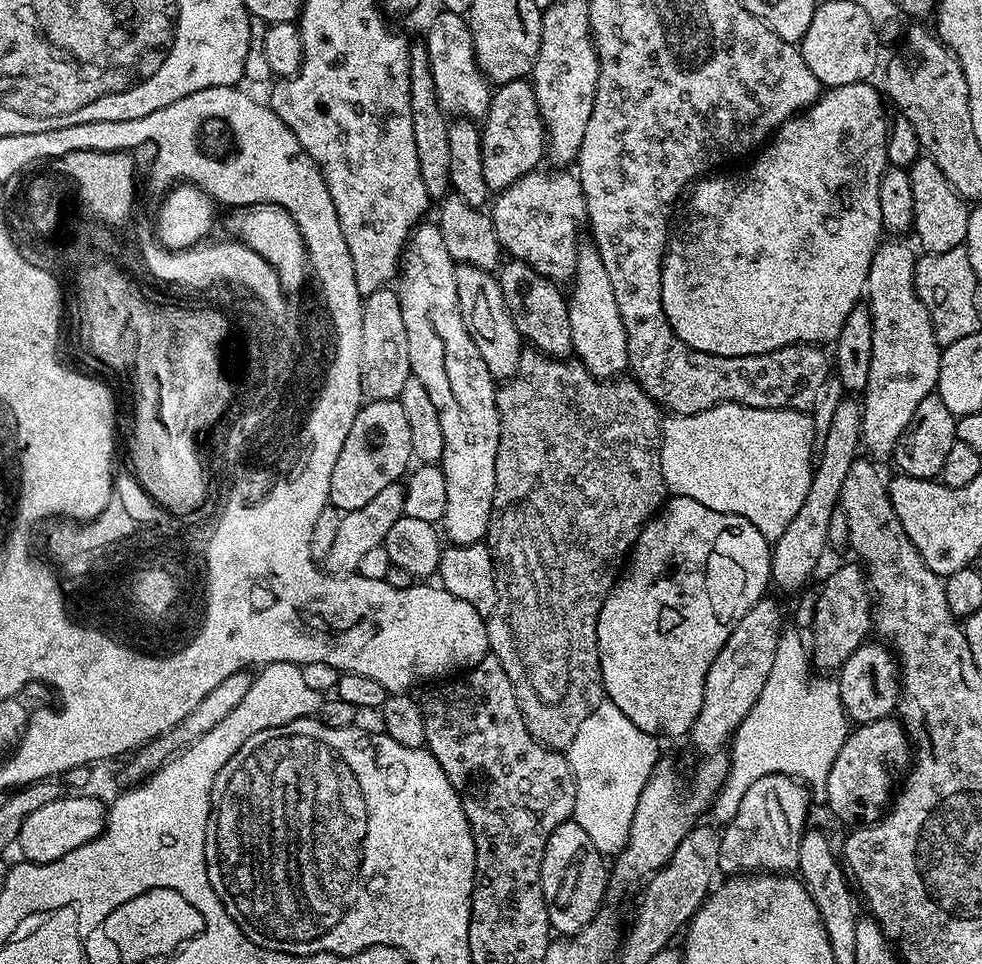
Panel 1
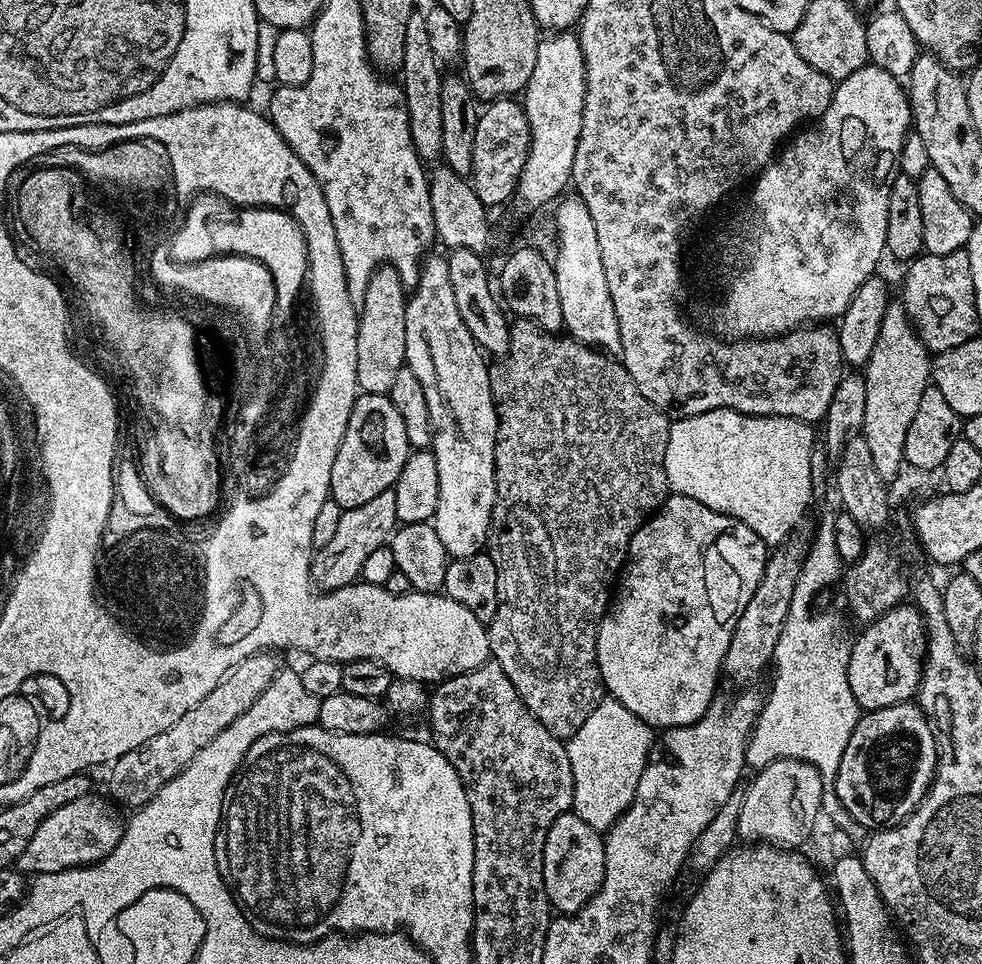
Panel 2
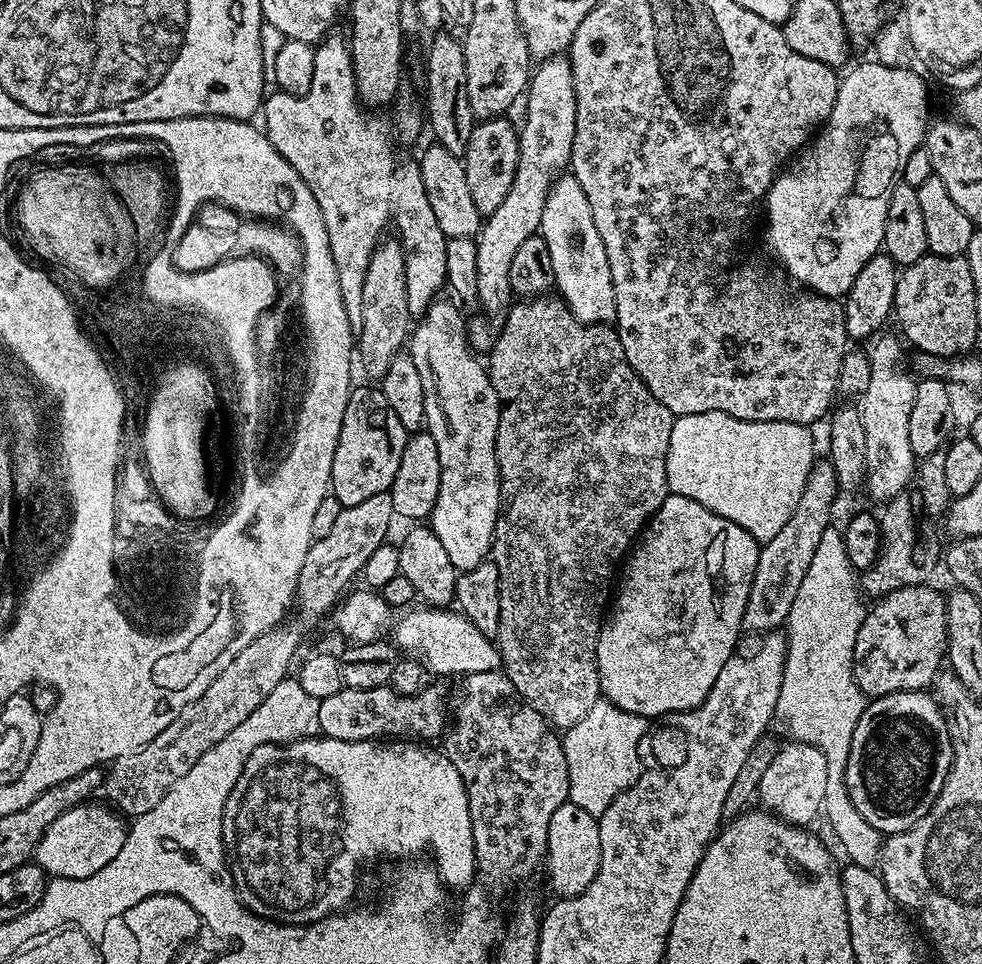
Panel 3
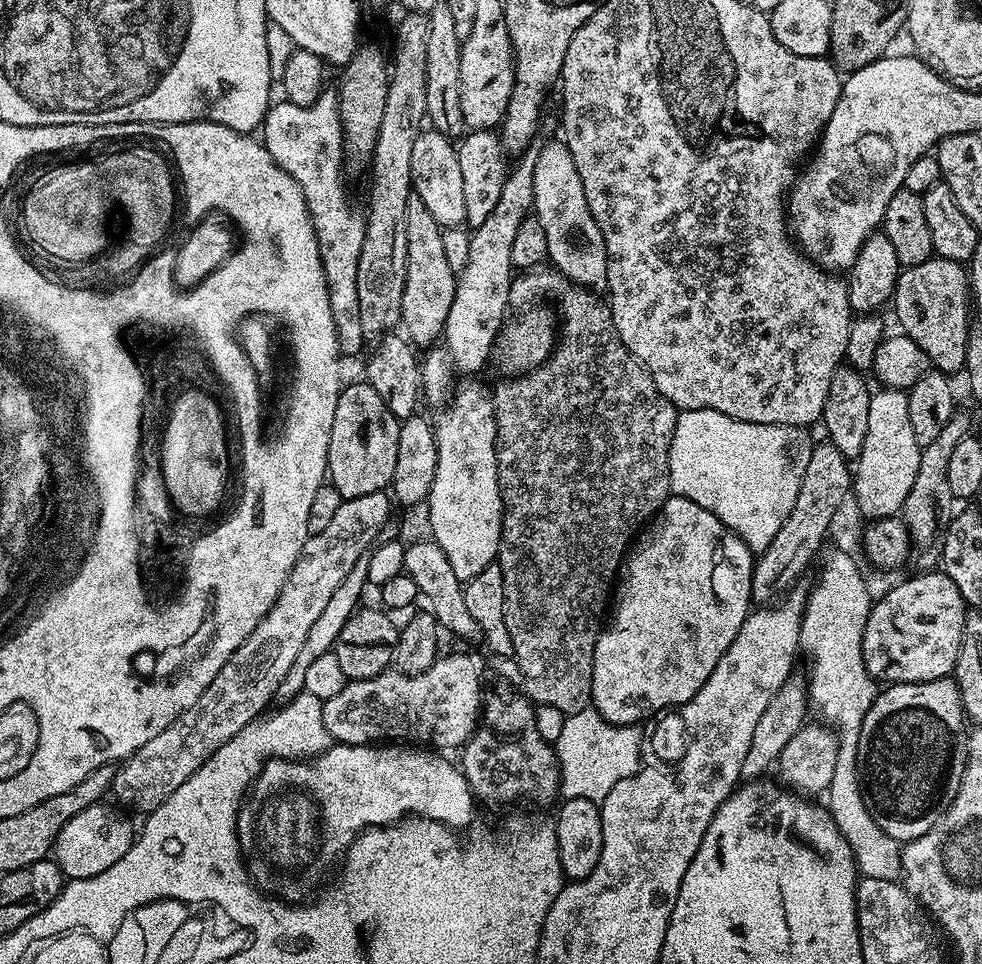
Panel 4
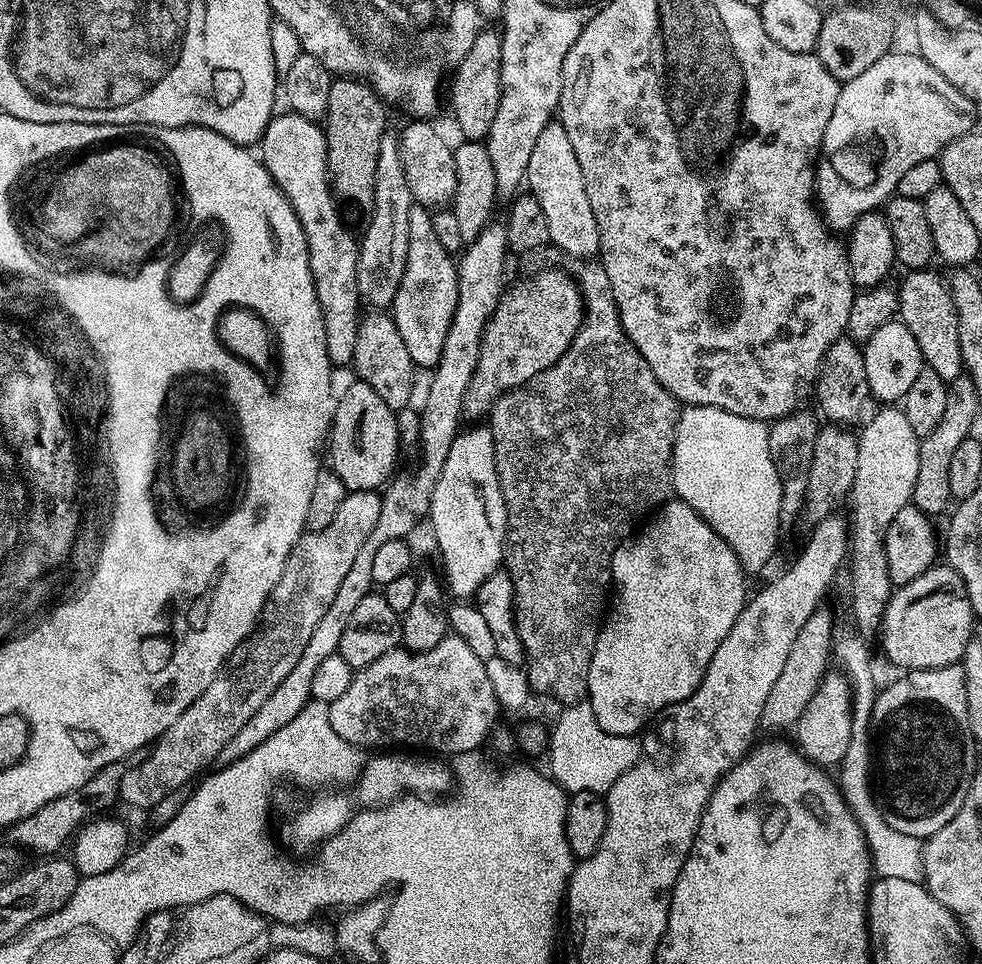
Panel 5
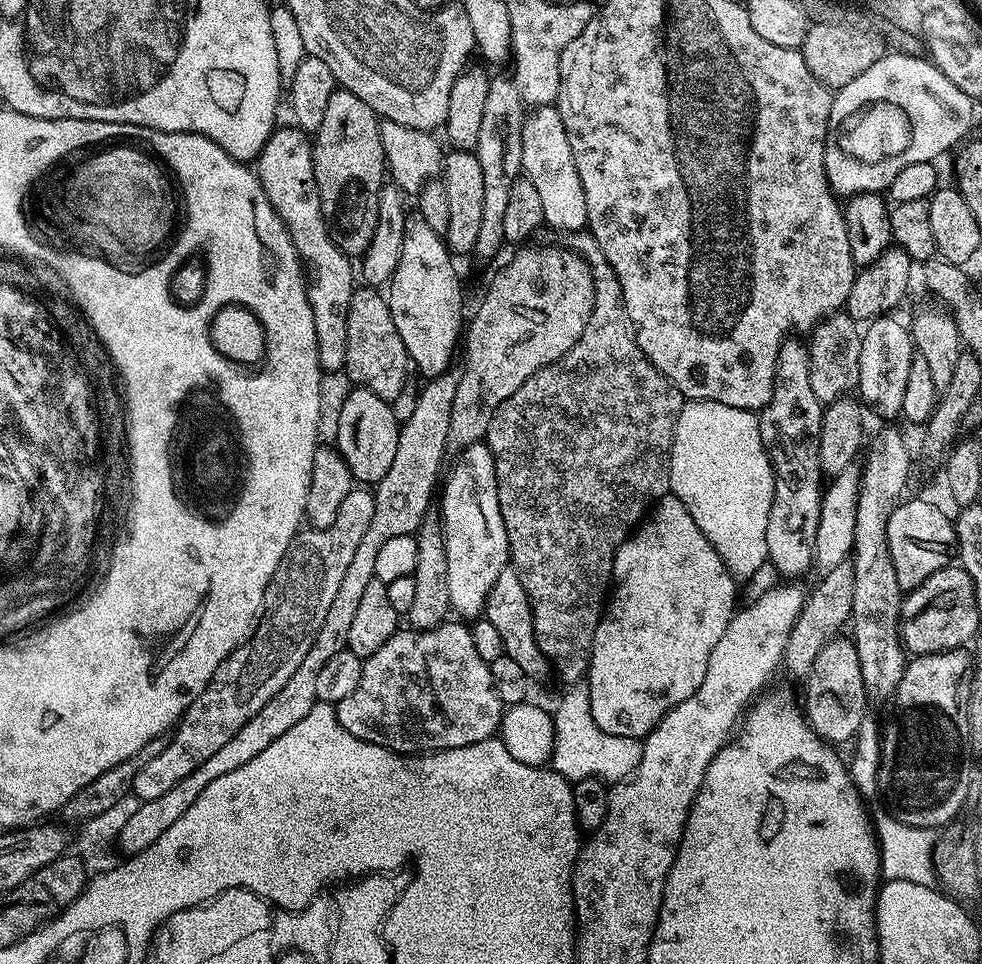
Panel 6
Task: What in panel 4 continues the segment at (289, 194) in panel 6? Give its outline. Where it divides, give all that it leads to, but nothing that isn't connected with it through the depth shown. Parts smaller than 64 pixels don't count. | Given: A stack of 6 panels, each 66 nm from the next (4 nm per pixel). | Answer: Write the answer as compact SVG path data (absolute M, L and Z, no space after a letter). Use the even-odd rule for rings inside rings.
M325 90L310 106L287 102L273 103L264 115L262 143L274 162L302 190L308 212L316 231L314 241L322 258L326 286L330 294L330 310L338 330L338 346L345 357L356 356L366 347L362 318L358 318L358 256L362 254L366 216L348 201L344 189L344 131L340 121L340 97L335 91Z

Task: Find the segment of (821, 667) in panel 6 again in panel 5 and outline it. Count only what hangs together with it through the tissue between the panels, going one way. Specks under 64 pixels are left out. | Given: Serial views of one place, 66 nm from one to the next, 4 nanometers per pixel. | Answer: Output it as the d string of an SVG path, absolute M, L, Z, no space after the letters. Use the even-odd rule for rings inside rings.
M829 671L806 706L794 729L794 744L813 764L828 770L843 762L846 746L850 746L852 729L852 684L839 671ZM837 672L837 673L836 673Z

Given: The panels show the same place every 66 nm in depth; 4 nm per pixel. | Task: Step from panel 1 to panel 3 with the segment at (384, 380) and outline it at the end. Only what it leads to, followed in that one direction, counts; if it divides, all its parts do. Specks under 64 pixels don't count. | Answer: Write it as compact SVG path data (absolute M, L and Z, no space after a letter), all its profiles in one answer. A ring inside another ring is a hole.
M381 239L370 254L370 262L364 267L362 278L362 330L358 333L358 364L364 367L364 372L373 378L386 374L390 362L401 353L410 336L410 315L407 308L407 274L404 246L399 239Z

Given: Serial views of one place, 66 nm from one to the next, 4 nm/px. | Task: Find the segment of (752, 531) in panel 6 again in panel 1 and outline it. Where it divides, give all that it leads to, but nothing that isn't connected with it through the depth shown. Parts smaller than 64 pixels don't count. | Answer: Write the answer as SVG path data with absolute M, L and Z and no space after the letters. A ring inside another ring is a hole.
M719 404L710 410L702 410L698 414L686 414L685 416L669 415L662 424L664 437L660 443L662 474L667 491L677 496L694 498L694 502L702 502L702 506L710 506L710 510L738 514L742 518L746 518L746 522L758 526L758 530L762 530L762 534L769 542L775 542L784 533L786 526L790 526L794 514L798 514L802 502L806 502L806 490L810 490L814 467L814 445L818 440L818 432L816 436L816 428L812 425L812 420L808 415L807 411L794 408L751 408L741 404Z

